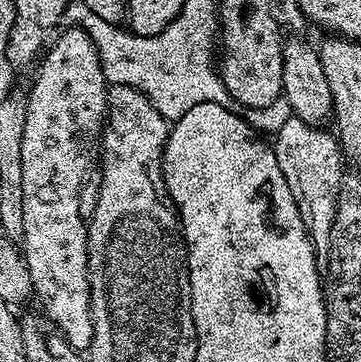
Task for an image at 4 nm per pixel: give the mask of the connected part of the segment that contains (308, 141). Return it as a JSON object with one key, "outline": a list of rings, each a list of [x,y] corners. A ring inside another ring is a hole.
{"outline":[[[288,116],[285,124],[273,135],[273,149],[277,156],[277,164],[281,168],[281,176],[285,176],[285,184],[289,184],[289,192],[293,192],[293,200],[297,204],[297,212],[301,212],[301,220],[307,229],[309,240],[315,249],[315,257],[326,260],[329,256],[329,236],[333,228],[333,216],[337,212],[339,185],[343,183],[344,171],[331,170],[331,149],[336,149],[337,142],[322,130],[323,126],[296,116]]]}

